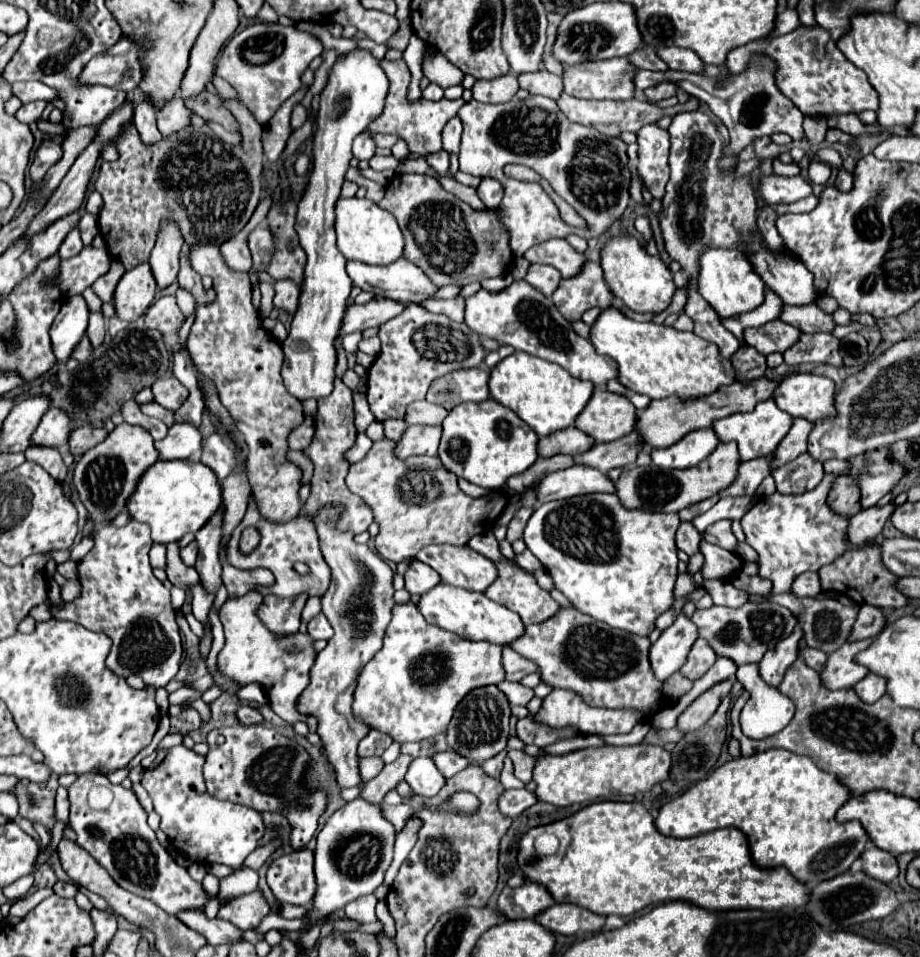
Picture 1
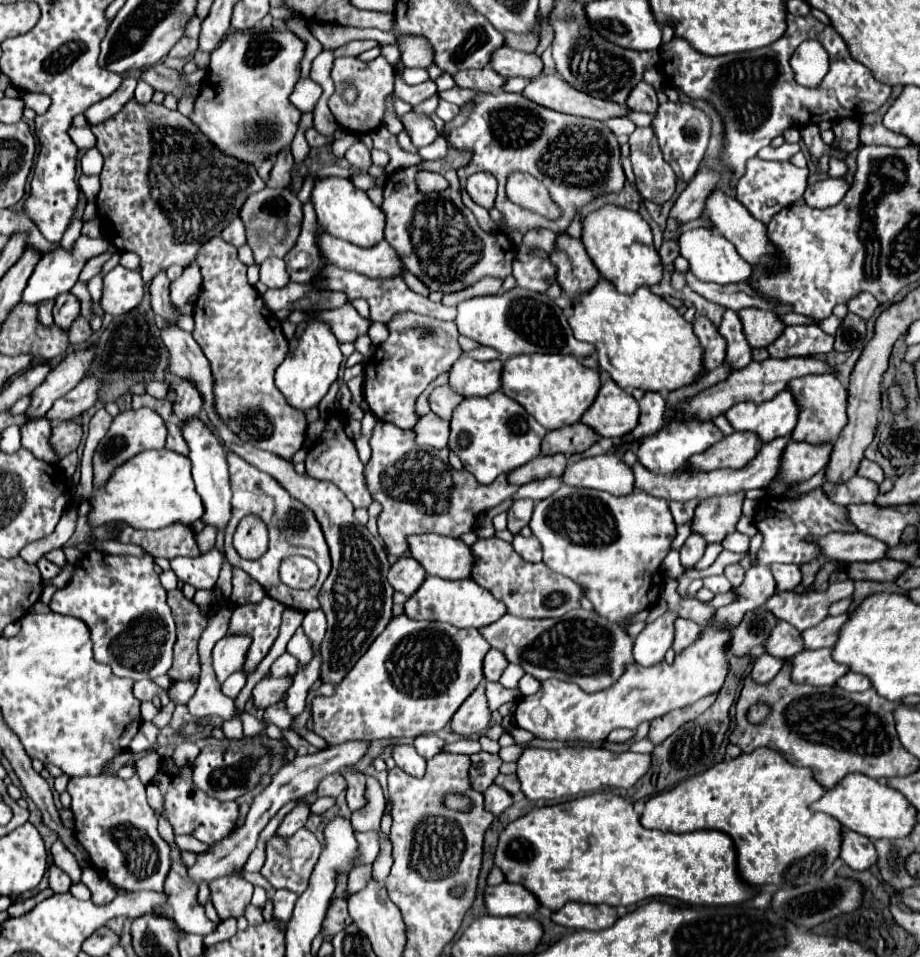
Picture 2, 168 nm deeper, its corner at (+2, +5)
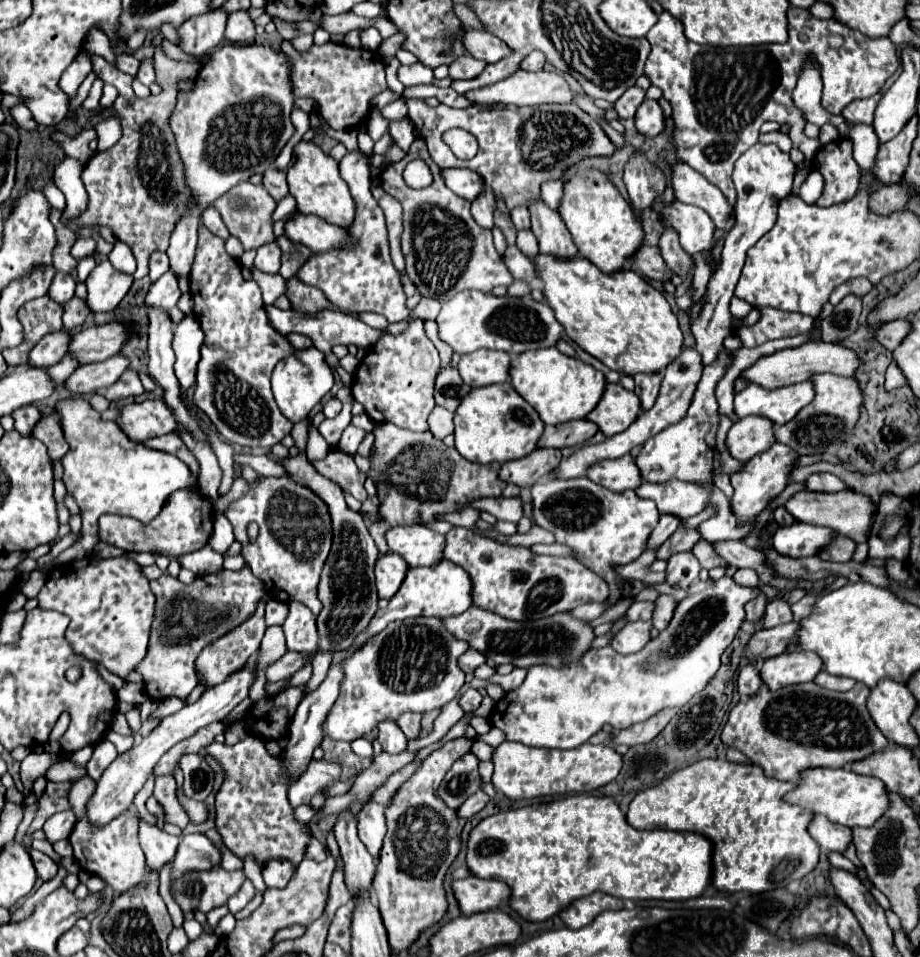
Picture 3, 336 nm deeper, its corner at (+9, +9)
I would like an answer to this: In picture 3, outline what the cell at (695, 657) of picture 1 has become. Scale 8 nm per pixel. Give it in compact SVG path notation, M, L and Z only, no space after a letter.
M659 594L653 604L655 604L655 610L653 610L651 622L657 630L663 630L669 624L669 620L673 618L673 606L677 606L677 602L669 594Z

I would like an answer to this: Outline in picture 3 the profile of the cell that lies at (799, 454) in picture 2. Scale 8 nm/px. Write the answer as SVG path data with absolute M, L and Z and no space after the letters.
M775 442L767 452L757 454L757 458L751 458L745 462L745 470L741 474L731 474L731 486L733 486L733 500L731 510L735 518L751 520L755 518L777 494L783 492L783 488L789 484L789 472L793 470L797 454L789 450L789 446Z

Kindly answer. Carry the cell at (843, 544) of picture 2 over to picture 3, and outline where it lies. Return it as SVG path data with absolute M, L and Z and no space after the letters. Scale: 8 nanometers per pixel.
M795 522L793 526L777 528L773 536L773 546L779 554L791 558L803 558L803 556L815 556L819 548L823 548L831 540L833 540L833 530L805 522Z

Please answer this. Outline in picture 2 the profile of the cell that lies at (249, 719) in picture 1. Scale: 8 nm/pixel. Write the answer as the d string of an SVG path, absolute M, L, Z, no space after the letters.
M286 676L286 678L264 678L260 680L254 690L252 690L252 700L254 700L254 708L258 710L266 710L268 706L276 704L284 692L290 688L292 684L292 678Z

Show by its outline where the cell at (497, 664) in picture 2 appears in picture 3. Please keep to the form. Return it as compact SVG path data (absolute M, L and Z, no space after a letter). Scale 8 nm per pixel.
M469 648L465 654L461 654L461 658L459 658L459 666L461 666L461 670L467 674L467 672L473 672L477 666L481 666L481 664L485 664L485 656L481 654L481 652L477 652L477 650L473 650L473 648Z

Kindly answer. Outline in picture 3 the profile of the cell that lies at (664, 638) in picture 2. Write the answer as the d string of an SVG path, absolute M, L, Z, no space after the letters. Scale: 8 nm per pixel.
M629 622L611 638L611 648L619 654L639 652L649 642L651 622Z

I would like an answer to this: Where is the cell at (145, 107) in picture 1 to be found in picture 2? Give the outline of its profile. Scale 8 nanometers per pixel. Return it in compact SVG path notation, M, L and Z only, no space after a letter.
M140 80L138 82L138 86L136 86L136 92L134 92L136 96L136 102L140 102L140 104L148 104L150 100L152 100L152 96L154 96L154 90L152 90L152 86L148 86L144 80Z

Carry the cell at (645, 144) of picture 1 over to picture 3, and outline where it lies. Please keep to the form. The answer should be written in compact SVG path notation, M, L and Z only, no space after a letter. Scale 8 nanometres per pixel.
M635 154L625 166L625 186L637 220L641 222L643 210L651 208L653 200L665 190L667 182L663 172L651 164L643 154Z

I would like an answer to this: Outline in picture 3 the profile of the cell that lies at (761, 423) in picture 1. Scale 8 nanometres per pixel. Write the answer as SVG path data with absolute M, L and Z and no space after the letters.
M811 382L783 386L777 390L765 390L763 386L751 384L747 390L735 396L735 414L739 418L759 414L775 424L785 424L797 416L797 412L815 398Z

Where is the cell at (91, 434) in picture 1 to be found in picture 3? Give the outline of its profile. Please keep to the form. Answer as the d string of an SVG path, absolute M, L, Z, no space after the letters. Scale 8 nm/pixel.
M56 413L46 415L37 422L37 426L33 428L33 434L37 440L41 440L47 450L49 450L49 456L53 460L61 460L65 456L65 452L69 450L65 438L63 438L63 430L59 426L59 416Z

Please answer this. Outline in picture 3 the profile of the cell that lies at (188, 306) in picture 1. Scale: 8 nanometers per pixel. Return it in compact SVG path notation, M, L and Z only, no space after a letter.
M153 252L149 256L149 278L155 282L161 274L169 270L169 258L165 252Z

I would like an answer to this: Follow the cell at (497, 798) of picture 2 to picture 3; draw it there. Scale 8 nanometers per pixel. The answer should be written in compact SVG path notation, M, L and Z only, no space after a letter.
M479 790L479 792L475 792L471 798L465 800L465 804L457 810L457 816L459 816L459 818L469 818L469 816L477 814L487 802L489 802L489 796Z

